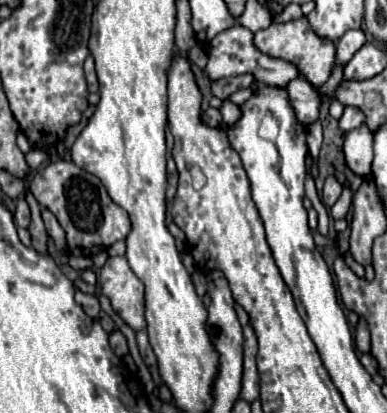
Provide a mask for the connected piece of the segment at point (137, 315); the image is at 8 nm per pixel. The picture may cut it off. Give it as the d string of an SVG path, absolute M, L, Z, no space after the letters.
M108 257L100 271L102 293L110 299L114 311L134 329L146 329L144 321L144 285L130 269L126 257Z

